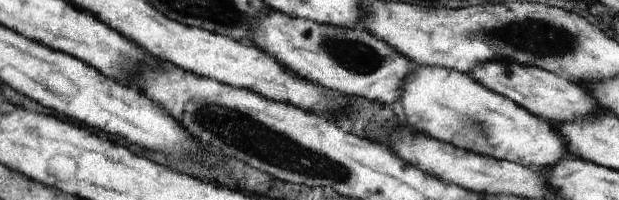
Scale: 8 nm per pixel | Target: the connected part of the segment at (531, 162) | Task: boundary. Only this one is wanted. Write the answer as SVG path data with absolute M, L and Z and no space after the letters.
M414 65L401 81L401 94L394 107L397 107L406 125L418 134L539 172L547 170L566 154L565 144L556 129L550 127L551 122L486 89L459 71Z

